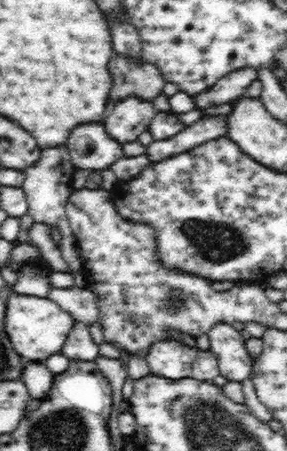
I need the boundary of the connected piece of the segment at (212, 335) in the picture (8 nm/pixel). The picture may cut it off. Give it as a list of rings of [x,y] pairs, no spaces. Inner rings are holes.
[[[218,324],[209,331],[209,351],[218,361],[220,376],[241,383],[250,378],[254,369],[254,358],[245,347],[246,341],[232,326]]]

